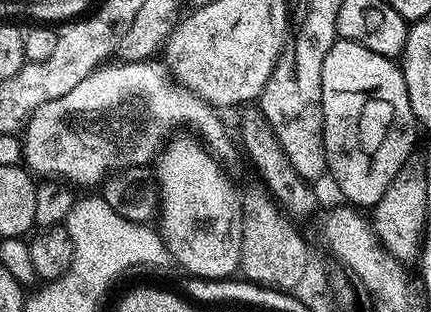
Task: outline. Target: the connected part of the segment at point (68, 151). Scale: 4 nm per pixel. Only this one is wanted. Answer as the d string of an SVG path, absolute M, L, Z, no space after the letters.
M111 61L98 66L63 97L32 112L21 131L22 162L32 175L44 180L68 179L71 185L95 187L114 171L143 167L151 158L152 162L168 146L170 135L178 127L200 131L207 138L206 146L225 161L236 144L233 139L231 144L215 115L216 108L180 82L166 62Z

